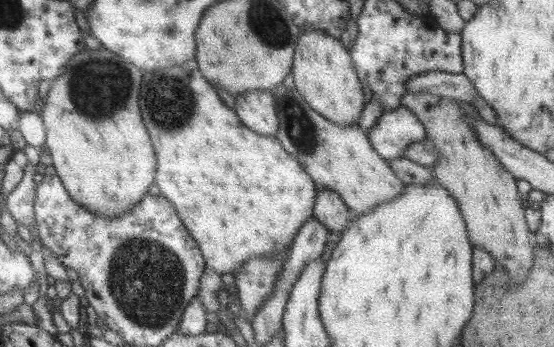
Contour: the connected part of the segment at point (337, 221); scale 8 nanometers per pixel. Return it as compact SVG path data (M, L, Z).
M319 189L314 198L312 216L329 232L342 233L348 225L349 209L336 192L330 189Z

